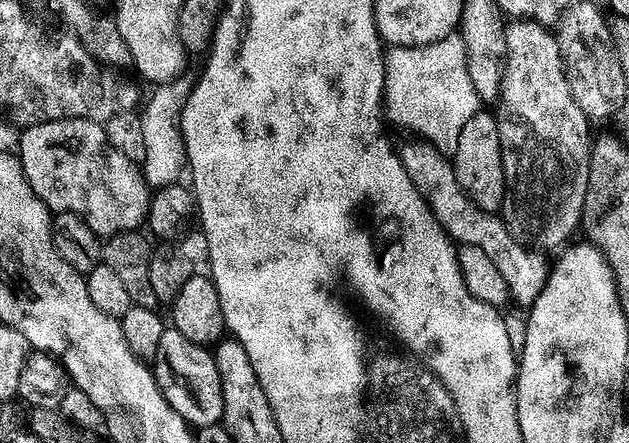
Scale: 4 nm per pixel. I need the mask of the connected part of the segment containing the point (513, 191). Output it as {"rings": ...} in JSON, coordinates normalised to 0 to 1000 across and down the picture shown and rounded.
{"rings":[[[863,59],[825,61],[831,63],[806,63],[806,138],[800,160],[797,219],[801,262],[795,260],[790,271],[800,368],[797,494],[824,551],[870,573],[866,569],[881,571],[893,562],[909,540],[906,533],[922,521],[936,429],[943,296],[936,264],[924,248],[924,239],[917,239],[911,203],[905,203],[901,158],[895,151],[887,88],[878,74],[874,81],[870,74],[874,70]]]}

